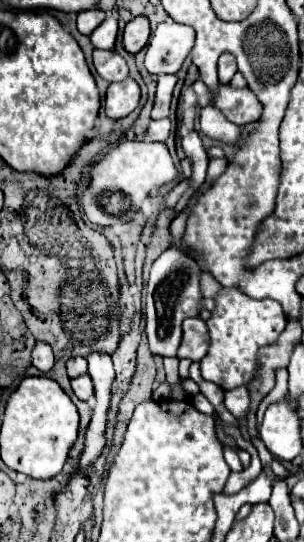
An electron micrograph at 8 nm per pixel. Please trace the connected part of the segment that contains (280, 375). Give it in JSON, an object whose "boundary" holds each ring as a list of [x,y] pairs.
{"boundary":[[[281,368],[276,371],[276,384],[271,392],[261,401],[256,412],[257,431],[260,432],[260,426],[263,421],[264,413],[267,406],[285,398],[288,394],[288,371]]]}

